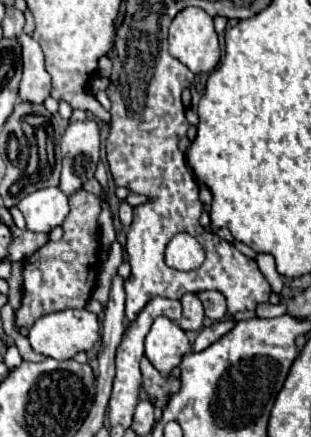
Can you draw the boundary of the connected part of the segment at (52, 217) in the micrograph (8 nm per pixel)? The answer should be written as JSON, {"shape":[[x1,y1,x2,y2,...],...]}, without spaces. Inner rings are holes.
{"shape":[[42,188,28,194,28,198,22,198,18,208,26,218,28,230,48,234,64,222,68,214,68,198,60,188]]}

